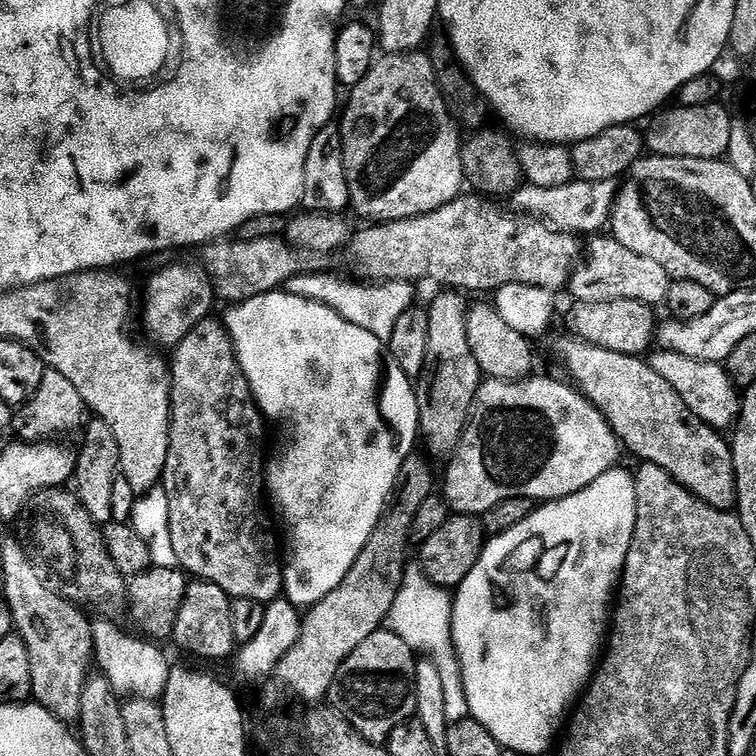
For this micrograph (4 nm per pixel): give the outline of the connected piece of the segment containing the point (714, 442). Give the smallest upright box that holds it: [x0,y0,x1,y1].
[556,338,736,510]

